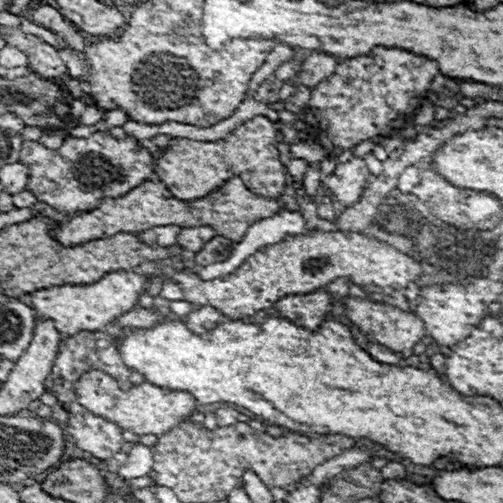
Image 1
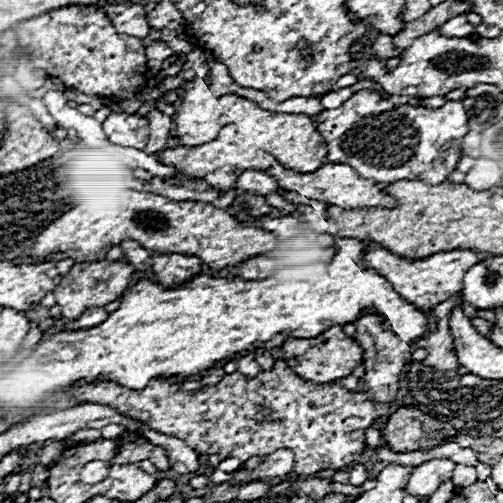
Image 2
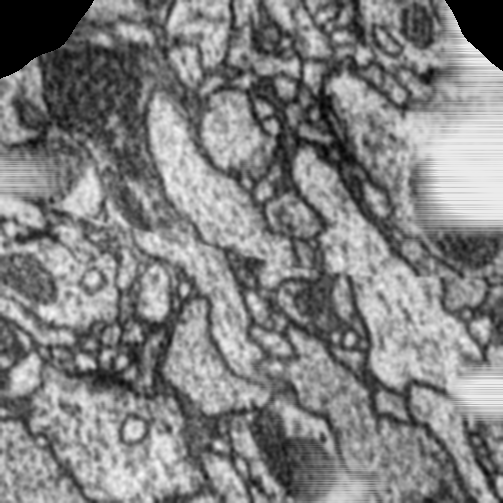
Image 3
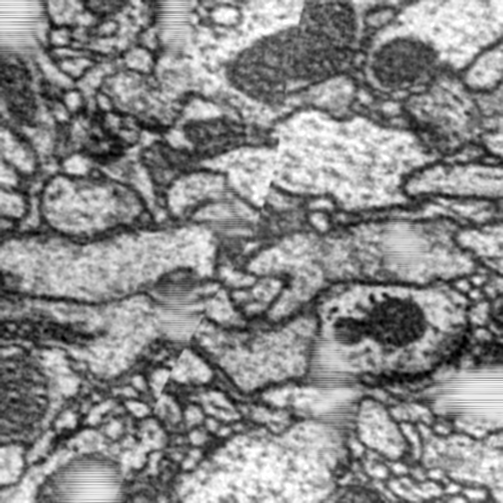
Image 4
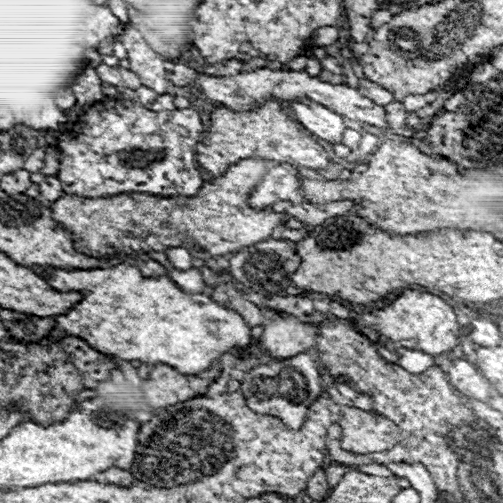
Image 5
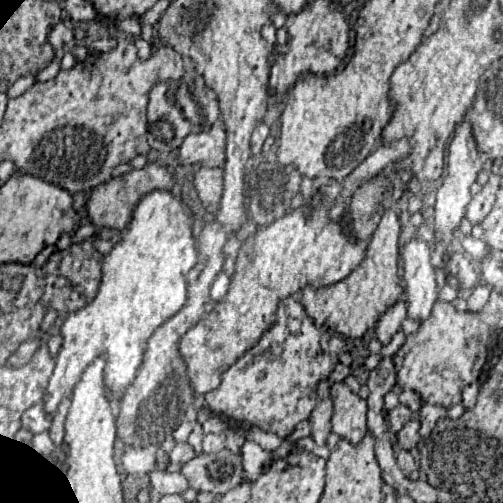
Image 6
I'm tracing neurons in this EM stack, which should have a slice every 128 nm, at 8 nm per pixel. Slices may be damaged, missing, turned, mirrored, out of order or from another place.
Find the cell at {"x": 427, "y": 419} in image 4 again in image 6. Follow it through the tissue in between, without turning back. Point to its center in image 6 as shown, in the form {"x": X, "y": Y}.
{"x": 320, "y": 418}

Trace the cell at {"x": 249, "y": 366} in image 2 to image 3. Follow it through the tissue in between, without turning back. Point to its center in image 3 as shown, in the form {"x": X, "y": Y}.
{"x": 380, "y": 205}

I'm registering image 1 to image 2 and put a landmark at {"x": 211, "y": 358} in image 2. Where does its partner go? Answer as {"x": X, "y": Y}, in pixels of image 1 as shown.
{"x": 269, "y": 406}

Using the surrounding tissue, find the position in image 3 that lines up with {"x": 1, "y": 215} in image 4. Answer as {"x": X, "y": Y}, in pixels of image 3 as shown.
{"x": 179, "y": 67}

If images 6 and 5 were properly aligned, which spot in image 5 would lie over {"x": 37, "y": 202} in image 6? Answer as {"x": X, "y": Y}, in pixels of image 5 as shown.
{"x": 124, "y": 444}

